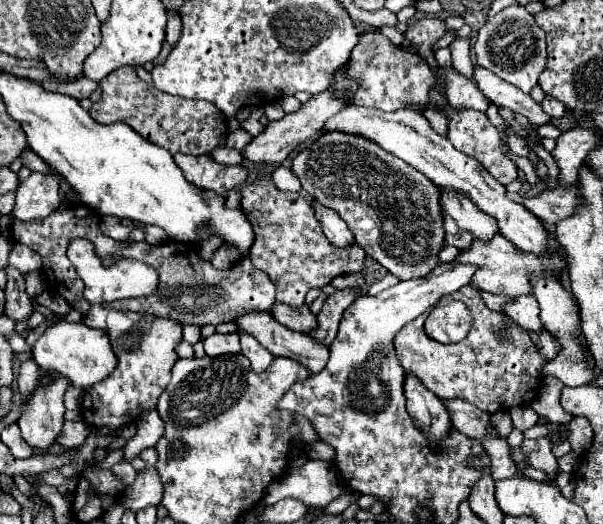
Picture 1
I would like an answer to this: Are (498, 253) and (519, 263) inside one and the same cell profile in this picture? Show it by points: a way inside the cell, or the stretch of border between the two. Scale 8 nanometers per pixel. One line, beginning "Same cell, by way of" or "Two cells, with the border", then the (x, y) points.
Same cell, by way of (509, 260)

